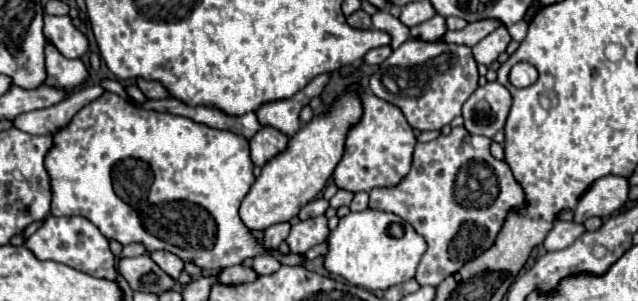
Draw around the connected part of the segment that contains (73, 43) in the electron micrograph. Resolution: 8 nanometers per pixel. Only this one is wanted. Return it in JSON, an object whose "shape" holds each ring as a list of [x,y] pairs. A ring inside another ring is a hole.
{"shape":[[[45,16],[45,38],[65,58],[81,58],[89,50],[89,40],[73,26],[71,16]]]}

